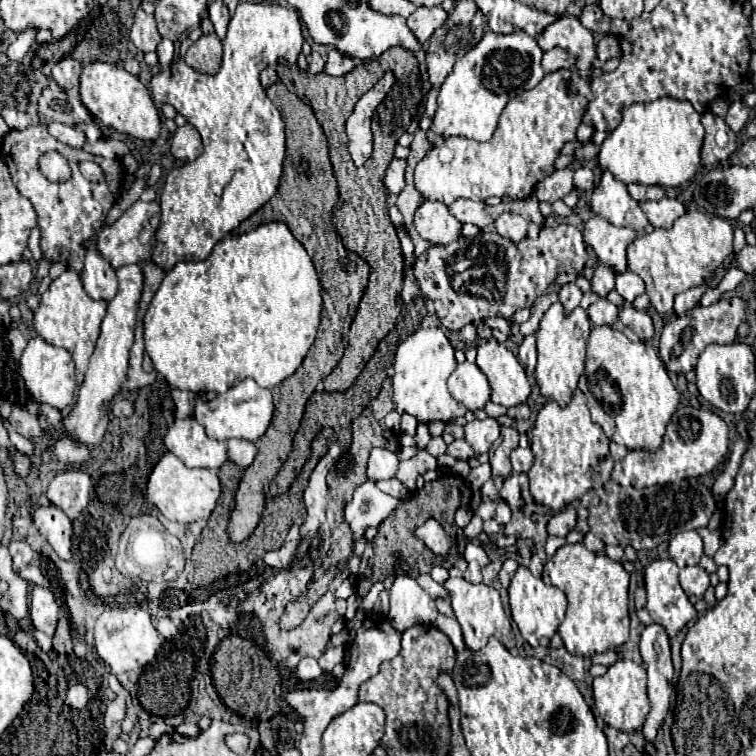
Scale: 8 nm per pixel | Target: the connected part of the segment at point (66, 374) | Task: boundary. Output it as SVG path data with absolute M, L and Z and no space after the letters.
M33 337L21 357L21 377L29 389L29 393L39 401L39 403L47 403L59 411L67 409L73 403L73 395L75 395L75 365L71 355L65 349L53 347L49 343L45 343L41 337Z

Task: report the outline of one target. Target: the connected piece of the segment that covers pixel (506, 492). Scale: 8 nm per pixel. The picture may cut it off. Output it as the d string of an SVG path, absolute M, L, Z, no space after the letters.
M517 473L509 475L509 477L503 481L503 487L501 487L501 491L499 491L499 497L503 497L513 509L523 505L523 497L531 503L533 497L531 497L531 493L529 493L527 475L525 475L525 473L521 473L521 475L517 475Z

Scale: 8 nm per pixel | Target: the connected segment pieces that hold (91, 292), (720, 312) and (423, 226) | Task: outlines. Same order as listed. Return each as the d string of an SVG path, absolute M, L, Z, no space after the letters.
M93 247L87 249L81 283L91 299L111 301L117 295L117 275L113 267Z
M739 297L727 299L727 301L717 301L709 307L693 307L691 311L687 311L685 315L677 317L675 321L671 321L663 327L663 333L659 339L659 357L663 359L669 373L685 375L691 369L695 369L697 359L707 345L733 343L737 337L737 327L745 319L747 319L747 303Z
M425 199L415 213L417 233L433 245L449 245L461 235L461 221L455 219L441 201Z

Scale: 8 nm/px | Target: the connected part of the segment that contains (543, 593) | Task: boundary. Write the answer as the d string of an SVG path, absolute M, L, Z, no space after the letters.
M519 567L515 577L511 579L511 585L509 585L509 605L511 605L513 621L517 623L523 639L531 647L537 647L537 645L547 647L551 637L555 635L557 627L561 625L563 617L565 617L567 597L561 589L557 589L553 585L545 585L543 579L533 577L527 567Z

